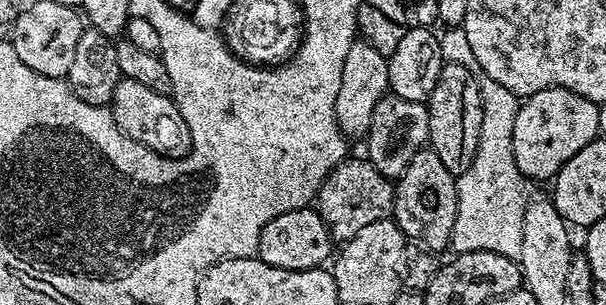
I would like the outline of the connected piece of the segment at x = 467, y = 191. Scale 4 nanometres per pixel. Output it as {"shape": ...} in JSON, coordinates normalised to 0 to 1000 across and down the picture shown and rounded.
{"shape":[[[762,85],[736,92],[733,105],[724,125],[733,203],[767,213],[767,226],[781,239],[794,305],[795,357],[787,498],[782,502],[774,554],[752,584],[756,685],[744,810],[752,833],[800,823],[827,830],[828,839],[851,852],[858,836],[860,784],[865,774],[866,685],[880,646],[875,633],[878,610],[847,515],[847,413],[856,367],[856,318],[835,292],[833,279],[822,275],[797,239]]]}

